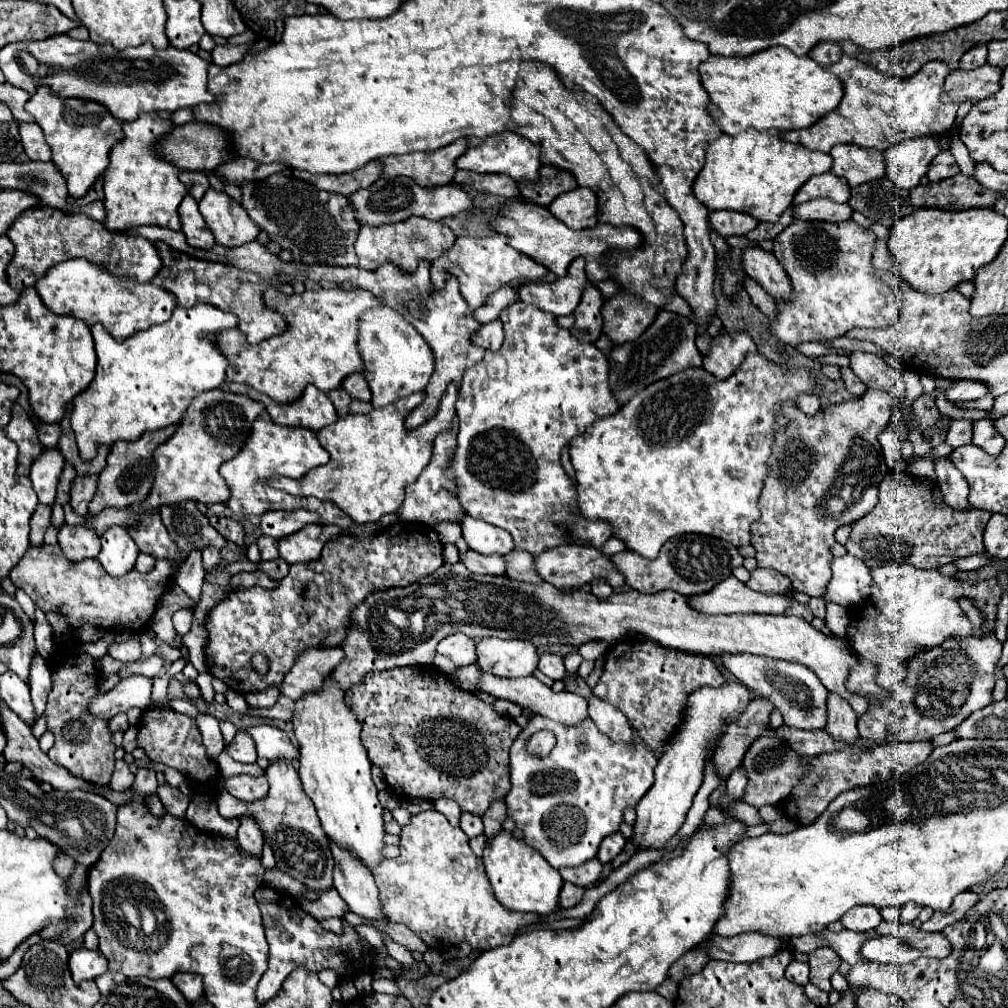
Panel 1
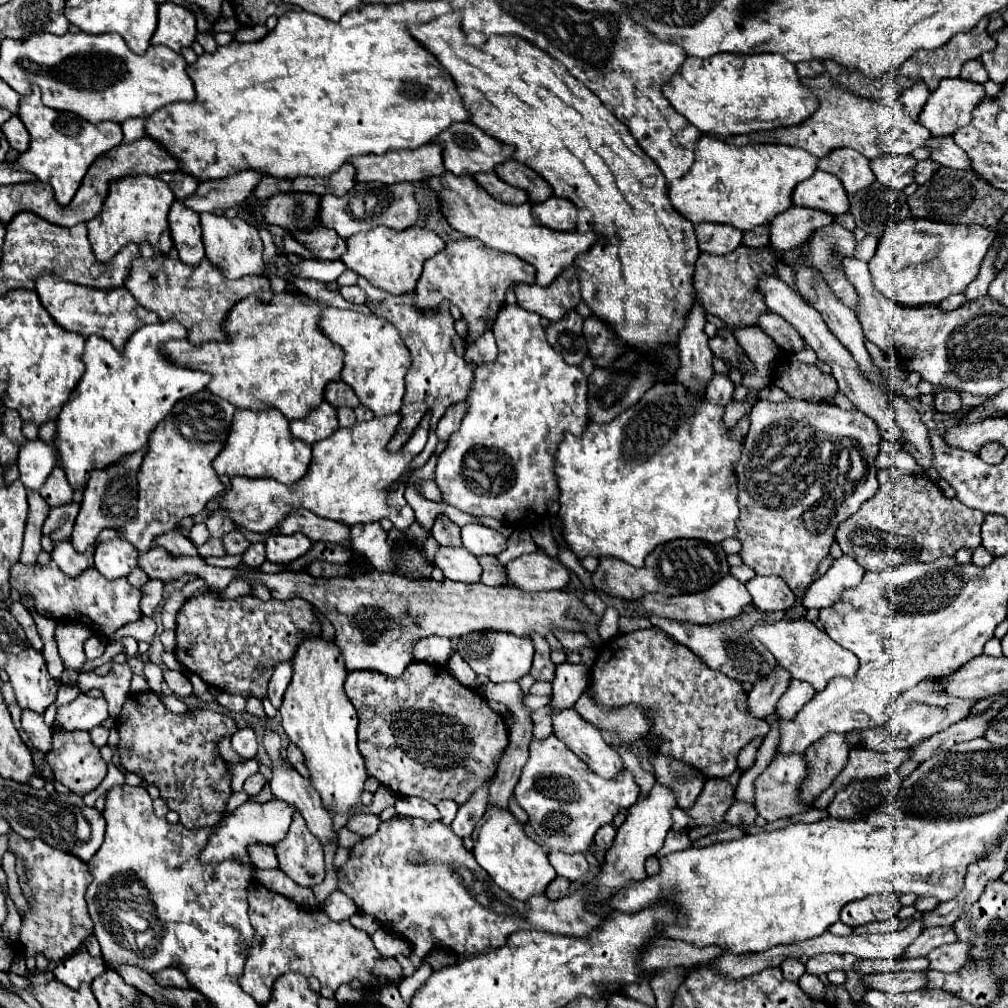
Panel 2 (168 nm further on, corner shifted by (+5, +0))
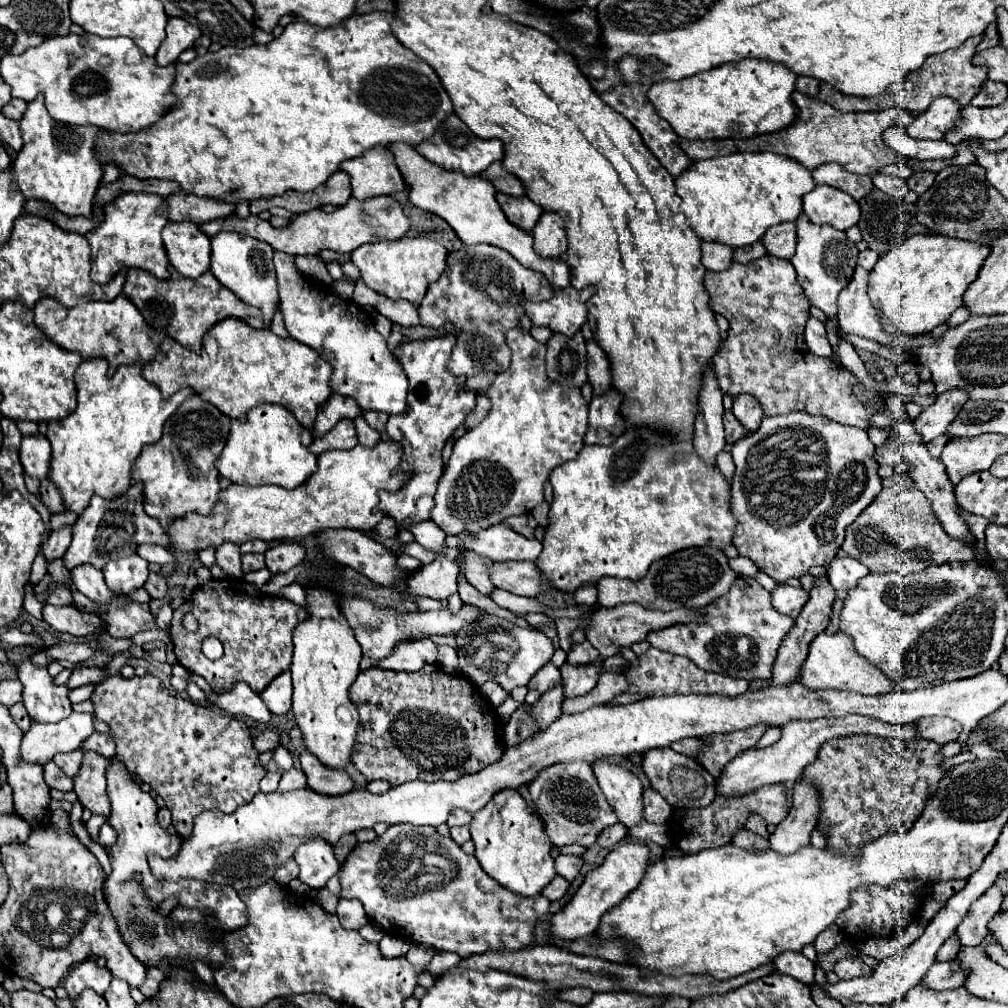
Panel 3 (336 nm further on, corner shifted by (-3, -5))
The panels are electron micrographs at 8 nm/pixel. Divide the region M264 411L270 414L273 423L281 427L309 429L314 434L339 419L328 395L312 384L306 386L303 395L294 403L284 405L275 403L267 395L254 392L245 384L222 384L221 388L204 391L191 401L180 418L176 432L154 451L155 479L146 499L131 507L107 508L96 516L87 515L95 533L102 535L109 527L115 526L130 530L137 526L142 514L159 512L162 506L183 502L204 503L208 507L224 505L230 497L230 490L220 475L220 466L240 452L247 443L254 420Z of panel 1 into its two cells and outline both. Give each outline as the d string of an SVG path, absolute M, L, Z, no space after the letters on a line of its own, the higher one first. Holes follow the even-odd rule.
M222 384L221 388L232 393L250 396L250 399L264 404L265 411L270 414L273 423L281 427L309 429L317 434L321 429L339 419L328 395L312 384L306 386L303 395L294 403L284 405L275 403L267 395L254 392L254 389L245 384Z
M222 388L210 389L194 397L181 416L176 432L154 451L155 479L146 499L131 507L107 508L96 516L87 515L95 533L102 535L109 527L115 526L130 530L137 526L142 514L159 512L162 506L183 502L204 503L208 507L224 505L230 497L230 490L220 475L220 466L240 452L247 443L254 420L264 411L264 404L250 399L250 396Z

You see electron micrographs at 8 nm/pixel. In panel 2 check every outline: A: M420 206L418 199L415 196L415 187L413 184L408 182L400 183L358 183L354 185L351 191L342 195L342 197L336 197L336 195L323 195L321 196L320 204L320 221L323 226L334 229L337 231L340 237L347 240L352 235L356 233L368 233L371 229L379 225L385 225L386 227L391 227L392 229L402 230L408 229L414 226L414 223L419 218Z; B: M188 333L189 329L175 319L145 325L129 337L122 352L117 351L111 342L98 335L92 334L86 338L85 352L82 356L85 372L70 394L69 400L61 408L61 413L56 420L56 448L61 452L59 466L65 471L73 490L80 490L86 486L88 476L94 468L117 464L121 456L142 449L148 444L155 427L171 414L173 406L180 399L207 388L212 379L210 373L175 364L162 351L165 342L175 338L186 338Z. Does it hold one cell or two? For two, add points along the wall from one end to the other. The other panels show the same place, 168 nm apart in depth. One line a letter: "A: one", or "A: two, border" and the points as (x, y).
A: one
B: one

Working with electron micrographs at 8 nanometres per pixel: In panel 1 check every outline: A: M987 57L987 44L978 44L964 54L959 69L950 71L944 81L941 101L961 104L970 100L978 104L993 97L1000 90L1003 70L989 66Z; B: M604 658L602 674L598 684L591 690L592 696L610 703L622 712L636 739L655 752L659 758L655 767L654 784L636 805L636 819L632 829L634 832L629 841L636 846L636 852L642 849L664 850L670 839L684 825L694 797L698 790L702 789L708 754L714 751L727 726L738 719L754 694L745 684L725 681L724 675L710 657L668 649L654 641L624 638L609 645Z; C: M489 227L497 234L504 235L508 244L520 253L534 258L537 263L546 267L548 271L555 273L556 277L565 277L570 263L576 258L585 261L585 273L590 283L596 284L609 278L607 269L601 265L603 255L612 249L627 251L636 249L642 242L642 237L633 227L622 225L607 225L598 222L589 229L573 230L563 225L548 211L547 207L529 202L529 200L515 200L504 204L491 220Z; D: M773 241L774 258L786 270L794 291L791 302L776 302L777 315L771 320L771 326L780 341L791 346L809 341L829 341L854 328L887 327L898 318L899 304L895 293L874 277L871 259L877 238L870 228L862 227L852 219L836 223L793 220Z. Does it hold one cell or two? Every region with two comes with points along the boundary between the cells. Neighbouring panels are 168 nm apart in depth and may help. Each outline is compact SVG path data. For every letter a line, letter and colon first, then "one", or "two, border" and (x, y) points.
A: two, border (986, 64), (973, 69), (959, 68)
B: two, border (726, 681), (720, 686), (697, 688), (687, 698), (680, 725), (658, 755)
C: one
D: one

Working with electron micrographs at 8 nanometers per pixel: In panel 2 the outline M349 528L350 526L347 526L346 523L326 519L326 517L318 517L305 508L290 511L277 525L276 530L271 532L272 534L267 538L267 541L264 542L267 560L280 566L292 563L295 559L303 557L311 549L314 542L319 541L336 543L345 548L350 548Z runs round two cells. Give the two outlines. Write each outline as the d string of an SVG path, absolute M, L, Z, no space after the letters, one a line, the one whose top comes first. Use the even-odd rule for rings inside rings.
M299 508L285 515L275 531L283 535L293 535L300 532L313 542L336 543L350 548L349 528L350 526L347 526L346 523L318 517L312 511Z
M276 531L264 542L266 557L269 562L283 566L303 557L314 544L309 537L298 532L293 535L283 535Z

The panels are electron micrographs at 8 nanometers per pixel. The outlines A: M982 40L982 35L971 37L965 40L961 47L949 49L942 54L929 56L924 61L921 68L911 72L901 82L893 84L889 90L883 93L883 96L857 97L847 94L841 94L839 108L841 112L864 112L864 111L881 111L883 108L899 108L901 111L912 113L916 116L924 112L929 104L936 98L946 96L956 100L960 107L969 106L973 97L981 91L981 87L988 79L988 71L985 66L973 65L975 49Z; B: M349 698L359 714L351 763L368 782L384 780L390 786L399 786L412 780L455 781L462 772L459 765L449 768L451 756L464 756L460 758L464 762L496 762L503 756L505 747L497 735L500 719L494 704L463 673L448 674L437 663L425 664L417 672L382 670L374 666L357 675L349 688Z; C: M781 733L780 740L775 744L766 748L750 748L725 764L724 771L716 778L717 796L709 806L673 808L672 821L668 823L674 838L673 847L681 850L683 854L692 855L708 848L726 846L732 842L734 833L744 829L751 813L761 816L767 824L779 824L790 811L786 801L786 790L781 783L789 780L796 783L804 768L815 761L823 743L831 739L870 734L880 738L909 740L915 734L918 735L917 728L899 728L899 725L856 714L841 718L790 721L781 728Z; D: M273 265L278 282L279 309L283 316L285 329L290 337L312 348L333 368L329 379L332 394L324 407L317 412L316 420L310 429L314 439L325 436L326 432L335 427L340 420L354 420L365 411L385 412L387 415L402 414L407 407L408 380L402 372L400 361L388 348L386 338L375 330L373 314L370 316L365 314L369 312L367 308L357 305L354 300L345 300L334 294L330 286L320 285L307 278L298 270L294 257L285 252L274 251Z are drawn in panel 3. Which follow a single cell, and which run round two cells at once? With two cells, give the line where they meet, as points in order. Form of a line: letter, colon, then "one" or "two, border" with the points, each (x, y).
A: one
B: one
C: two, border (780, 784), (773, 783), (758, 787), (749, 793), (739, 796), (717, 795)
D: two, border (332, 393), (348, 396), (362, 411)

